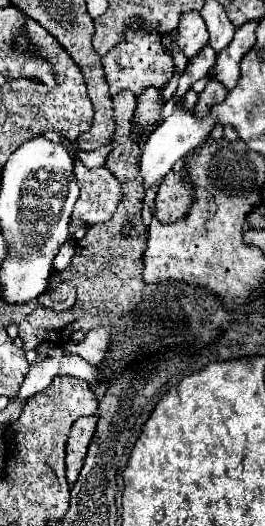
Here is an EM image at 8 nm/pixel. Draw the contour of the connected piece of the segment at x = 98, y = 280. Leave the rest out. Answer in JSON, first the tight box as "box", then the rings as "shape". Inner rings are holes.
{"box":[18,89,236,383],"shape":[[[122,89],[120,93],[112,95],[114,103],[114,123],[116,131],[112,135],[112,151],[106,157],[106,169],[120,181],[124,197],[118,203],[114,215],[106,223],[90,225],[86,235],[76,243],[76,253],[70,265],[64,271],[52,273],[48,287],[54,289],[62,281],[70,281],[78,289],[78,299],[68,311],[52,311],[48,307],[36,307],[30,315],[26,315],[18,323],[18,337],[24,341],[24,351],[34,349],[36,345],[48,341],[64,343],[70,339],[72,333],[78,329],[88,331],[98,325],[112,325],[112,341],[106,353],[106,367],[100,369],[102,383],[108,383],[112,377],[120,375],[120,371],[136,361],[140,355],[160,351],[164,347],[178,347],[180,343],[200,343],[200,339],[214,339],[218,331],[226,329],[236,315],[230,309],[224,309],[218,299],[208,293],[200,291],[198,287],[190,287],[184,283],[174,285],[144,285],[142,283],[142,253],[146,247],[146,229],[142,219],[136,219],[136,231],[124,239],[120,235],[120,227],[124,219],[132,213],[140,213],[144,189],[140,187],[140,175],[136,175],[136,167],[140,161],[140,147],[130,137],[132,129],[132,115],[134,115],[134,93]]]}

